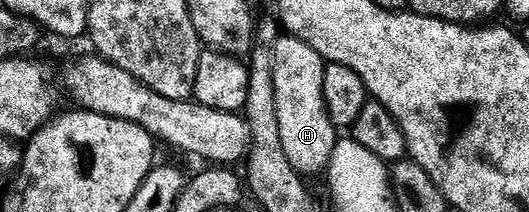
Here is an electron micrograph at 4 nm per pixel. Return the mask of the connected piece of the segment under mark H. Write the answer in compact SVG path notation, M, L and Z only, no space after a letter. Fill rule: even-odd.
M281 35L273 51L273 79L277 88L277 119L279 139L290 169L298 175L324 174L333 158L339 140L339 130L331 123L323 99L323 75L326 61L310 45L297 37Z

